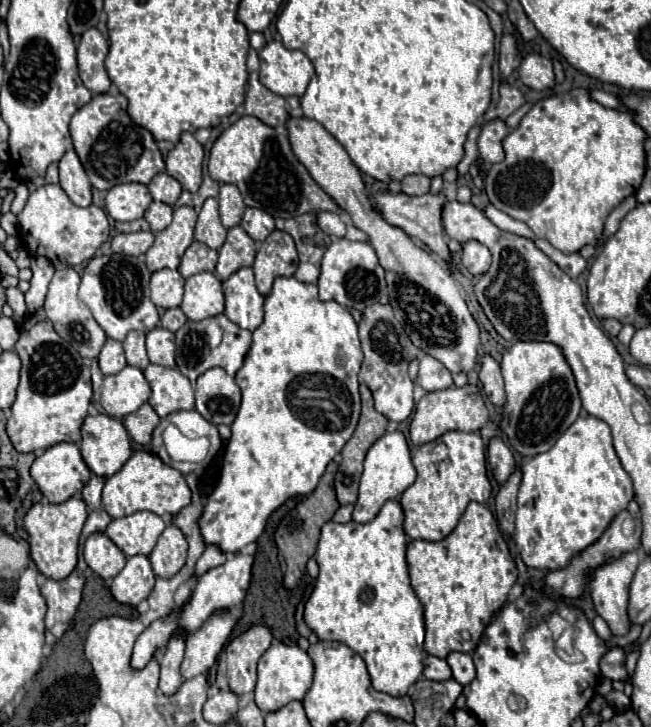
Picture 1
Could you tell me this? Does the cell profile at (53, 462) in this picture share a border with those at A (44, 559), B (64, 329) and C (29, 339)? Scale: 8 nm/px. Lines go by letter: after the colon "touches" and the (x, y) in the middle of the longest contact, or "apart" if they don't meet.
A: touches (59, 502)
B: apart
C: touches (59, 442)

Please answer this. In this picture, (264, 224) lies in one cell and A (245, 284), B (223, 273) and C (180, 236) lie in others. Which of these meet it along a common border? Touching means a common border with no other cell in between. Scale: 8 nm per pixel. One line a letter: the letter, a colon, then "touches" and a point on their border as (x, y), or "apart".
A: apart
B: touches (248, 234)
C: apart

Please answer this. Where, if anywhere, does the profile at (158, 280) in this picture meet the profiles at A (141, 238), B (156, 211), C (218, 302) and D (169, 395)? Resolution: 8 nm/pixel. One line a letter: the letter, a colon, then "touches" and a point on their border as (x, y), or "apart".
A: apart
B: apart
C: touches (183, 292)
D: apart

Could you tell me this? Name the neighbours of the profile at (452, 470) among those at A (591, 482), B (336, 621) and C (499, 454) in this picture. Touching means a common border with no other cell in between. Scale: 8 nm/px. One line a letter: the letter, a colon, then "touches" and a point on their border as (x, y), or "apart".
A: apart
B: touches (403, 519)
C: touches (485, 456)

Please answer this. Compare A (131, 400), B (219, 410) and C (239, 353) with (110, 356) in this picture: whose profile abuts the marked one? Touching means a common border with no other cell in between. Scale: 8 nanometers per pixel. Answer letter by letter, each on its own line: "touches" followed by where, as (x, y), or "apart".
A: touches (116, 372)
B: apart
C: apart

